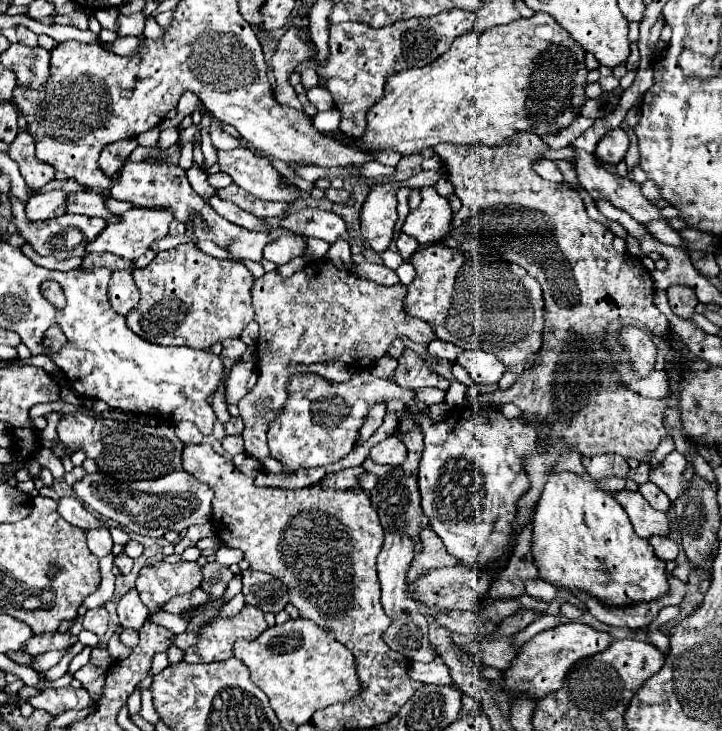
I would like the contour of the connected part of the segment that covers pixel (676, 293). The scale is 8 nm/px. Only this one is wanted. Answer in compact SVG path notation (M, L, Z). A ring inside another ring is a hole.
M670 286L666 290L668 294L668 302L674 310L674 314L678 314L680 318L690 318L694 314L694 306L698 304L696 292L690 286Z

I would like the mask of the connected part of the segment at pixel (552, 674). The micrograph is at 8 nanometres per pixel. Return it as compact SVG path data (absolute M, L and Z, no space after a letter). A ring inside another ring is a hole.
M566 622L566 624L558 624L556 628L544 630L544 632L536 634L534 638L530 638L520 648L516 660L504 672L504 676L506 676L506 688L510 692L532 694L534 698L540 700L542 696L546 696L546 692L562 688L562 682L564 682L566 674L570 672L570 668L578 660L588 658L592 654L598 654L598 652L606 650L612 640L614 640L612 634L596 630L596 628L592 628L588 624L580 624L580 622Z

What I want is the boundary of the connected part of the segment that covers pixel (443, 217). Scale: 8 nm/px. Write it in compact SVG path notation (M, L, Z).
M422 188L422 204L412 210L404 220L402 232L414 236L420 244L438 242L450 232L452 210L450 202L442 198L434 188Z

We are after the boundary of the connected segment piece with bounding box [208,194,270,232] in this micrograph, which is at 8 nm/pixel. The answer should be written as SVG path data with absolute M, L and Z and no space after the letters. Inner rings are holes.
M212 194L212 196L208 198L208 202L212 204L212 208L214 208L222 218L230 220L232 224L238 224L238 226L244 226L244 228L256 230L256 232L270 232L270 226L266 224L266 220L262 220L262 218L258 218L258 216L252 216L250 212L244 212L244 210L238 208L236 204L218 198L218 194Z

